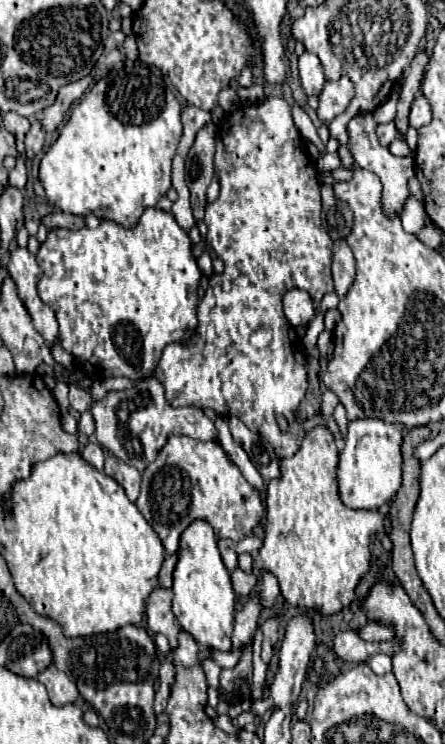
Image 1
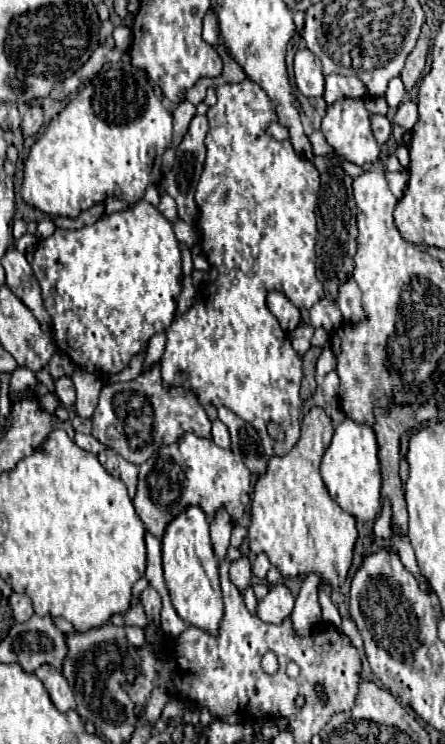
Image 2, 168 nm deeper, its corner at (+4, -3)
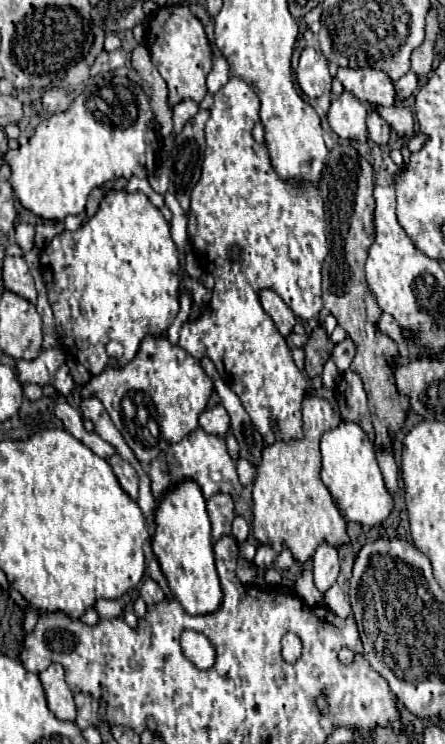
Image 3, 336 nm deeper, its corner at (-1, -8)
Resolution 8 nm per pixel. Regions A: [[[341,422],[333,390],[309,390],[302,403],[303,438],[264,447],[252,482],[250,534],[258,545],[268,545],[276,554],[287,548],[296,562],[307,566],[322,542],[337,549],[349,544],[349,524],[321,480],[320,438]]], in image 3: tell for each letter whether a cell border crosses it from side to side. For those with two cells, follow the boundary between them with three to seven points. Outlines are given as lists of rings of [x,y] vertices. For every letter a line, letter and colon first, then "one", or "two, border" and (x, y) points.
A: one

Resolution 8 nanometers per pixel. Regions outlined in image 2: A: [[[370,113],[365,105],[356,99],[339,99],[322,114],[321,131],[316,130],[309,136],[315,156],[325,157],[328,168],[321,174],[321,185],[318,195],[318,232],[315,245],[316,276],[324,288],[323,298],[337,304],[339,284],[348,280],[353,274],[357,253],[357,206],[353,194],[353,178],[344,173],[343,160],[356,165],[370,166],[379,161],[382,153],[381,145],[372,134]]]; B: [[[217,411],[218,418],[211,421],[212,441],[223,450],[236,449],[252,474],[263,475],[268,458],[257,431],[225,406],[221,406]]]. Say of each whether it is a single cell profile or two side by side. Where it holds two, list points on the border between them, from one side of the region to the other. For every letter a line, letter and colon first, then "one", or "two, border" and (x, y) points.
A: two, border (322, 132), (325, 140), (343, 159)
B: two, border (216, 418), (227, 429), (232, 448)

